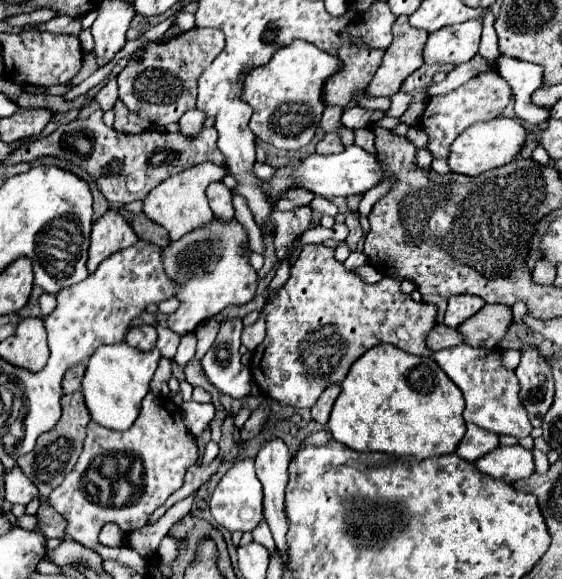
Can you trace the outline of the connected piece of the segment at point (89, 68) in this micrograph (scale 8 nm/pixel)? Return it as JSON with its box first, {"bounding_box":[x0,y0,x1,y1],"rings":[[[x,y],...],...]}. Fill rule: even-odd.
{"bounding_box":[68,52,96,86],"rings":[[[88,52],[86,56],[84,56],[84,62],[82,62],[82,68],[80,68],[80,72],[68,82],[68,86],[76,86],[76,84],[80,84],[82,80],[86,80],[90,74],[94,74],[96,72],[96,60],[94,60],[94,54],[92,52]]]}

